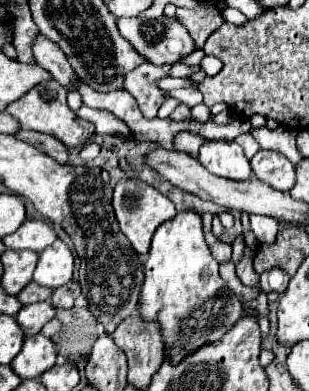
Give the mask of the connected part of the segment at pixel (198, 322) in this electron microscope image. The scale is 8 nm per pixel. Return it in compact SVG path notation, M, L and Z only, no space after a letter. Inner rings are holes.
M194 208L182 210L158 226L144 264L138 312L144 320L158 320L162 324L164 344L170 348L172 360L180 360L182 354L186 356L186 352L210 340L220 340L222 332L244 316L244 306L230 294L218 274L218 262L204 242L202 216Z

